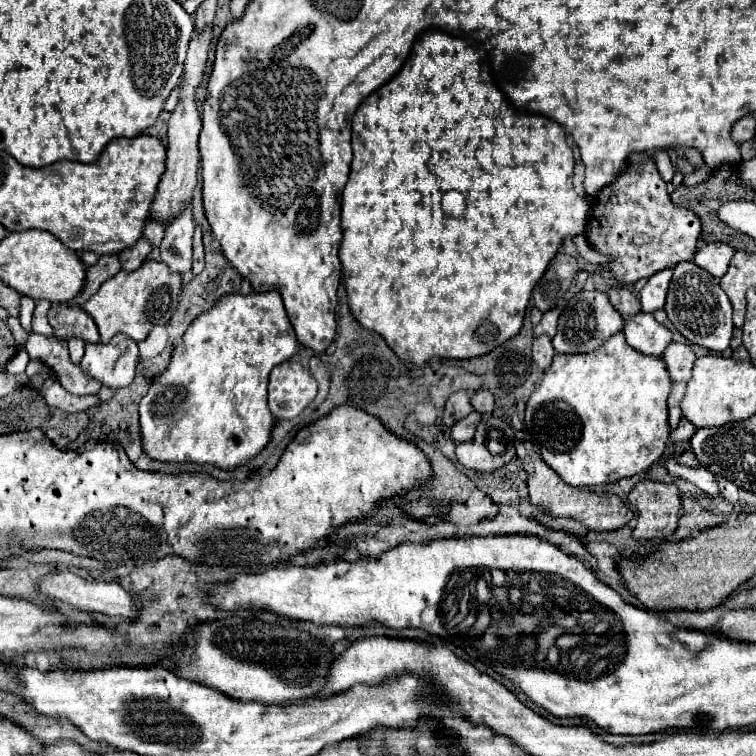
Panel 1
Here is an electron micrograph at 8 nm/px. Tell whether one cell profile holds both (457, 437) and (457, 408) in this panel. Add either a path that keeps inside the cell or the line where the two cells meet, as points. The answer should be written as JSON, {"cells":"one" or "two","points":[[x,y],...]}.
{"cells":"two","points":[[448,430],[451,429],[458,421],[465,419],[470,413],[472,413],[473,410]]}

